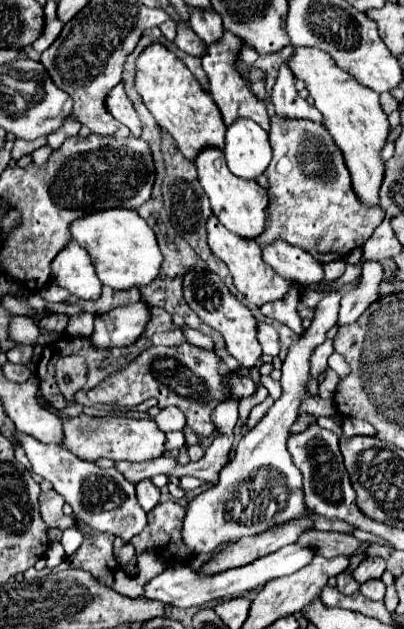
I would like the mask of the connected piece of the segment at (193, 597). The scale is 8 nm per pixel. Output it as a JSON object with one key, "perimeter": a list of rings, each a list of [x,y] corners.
{"perimeter":[[[289,544],[287,548],[279,548],[279,552],[273,552],[271,556],[263,556],[251,564],[239,566],[239,568],[229,568],[227,572],[219,572],[217,576],[203,576],[203,572],[191,570],[187,564],[171,564],[163,574],[147,582],[145,586],[145,596],[149,600],[159,600],[163,604],[171,604],[177,608],[191,608],[191,606],[203,606],[211,600],[219,600],[223,596],[233,596],[241,594],[247,590],[253,590],[257,586],[265,586],[267,582],[293,574],[307,566],[315,558],[315,552],[303,544]]]}

